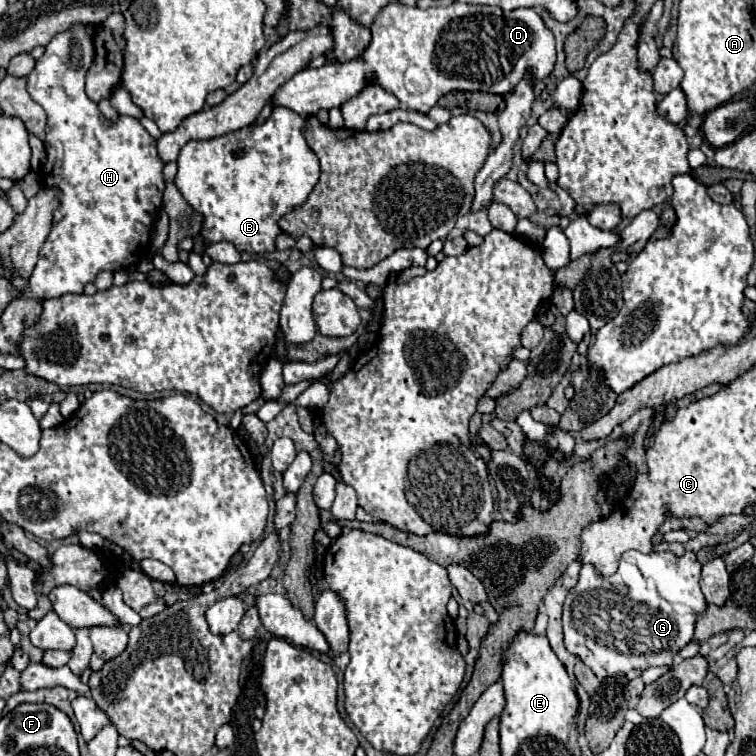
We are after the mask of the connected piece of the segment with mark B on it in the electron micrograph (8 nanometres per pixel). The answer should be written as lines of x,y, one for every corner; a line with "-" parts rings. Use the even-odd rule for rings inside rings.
275,106
271,116
265,122
253,122
251,126
245,126
241,130
235,130
231,134
211,138
211,140
201,140
201,142
187,142
177,158
177,188
181,196
187,200
187,204
203,216
203,228
201,236
205,246
215,244
221,240
227,240
235,244
239,252
249,252
249,254
263,254
263,252
275,252
275,238
281,234
279,228
279,218
295,208
299,208
315,188
319,180
319,160
315,152
309,148
303,128
305,128
307,118
301,114
285,108
285,106
-
259,170
281,170
281,192
269,180
265,174

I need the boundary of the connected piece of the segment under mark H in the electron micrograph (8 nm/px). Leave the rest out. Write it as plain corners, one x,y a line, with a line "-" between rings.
75,24
65,32
51,38
45,54
37,60
33,72
27,76
29,96
41,104
47,112
45,150
47,164
41,172
43,186
61,188
59,208
53,214
53,228
39,250
39,260
29,278
33,298
59,298
63,294
81,294
87,282
93,282
97,272
129,268
137,264
149,252
151,228
161,208
163,196
163,162
157,158
155,140
141,126
139,120
119,116
117,122
109,122
101,116
95,102
85,94
85,72
93,62
93,42
85,24

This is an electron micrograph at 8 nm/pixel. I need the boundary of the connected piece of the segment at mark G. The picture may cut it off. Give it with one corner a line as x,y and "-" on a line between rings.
629,550
625,552
619,561
619,566
615,574
611,576
601,576
597,574
597,570
593,570
593,566
583,566
581,568
581,576
579,582
573,590
569,590
567,600
563,604
563,632
565,632
565,648
579,656
599,678
607,678
607,676
617,676
617,674
627,674
629,670
647,670
651,666
673,666
675,664
675,656
681,648
685,648
691,640
693,640
693,630
695,630
695,622
697,616
701,612
707,610
707,600
699,588
699,574
701,574
701,564
697,562
693,552
685,552
683,556
675,556
673,552
649,552
642,554
637,550

